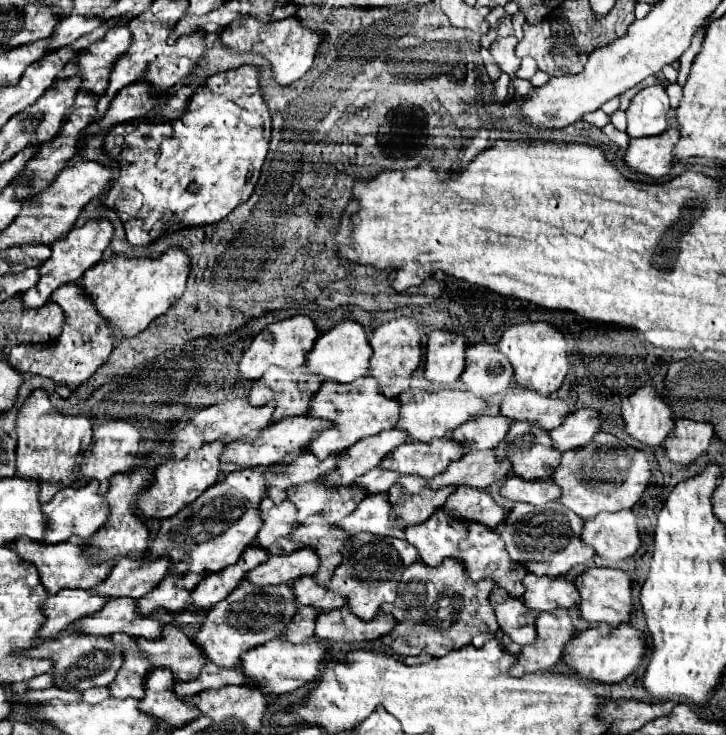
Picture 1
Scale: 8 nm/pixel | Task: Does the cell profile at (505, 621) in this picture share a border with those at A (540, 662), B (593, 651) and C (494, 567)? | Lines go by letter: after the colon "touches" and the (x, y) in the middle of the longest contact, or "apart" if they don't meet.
A: touches (536, 632)
B: apart
C: touches (509, 593)

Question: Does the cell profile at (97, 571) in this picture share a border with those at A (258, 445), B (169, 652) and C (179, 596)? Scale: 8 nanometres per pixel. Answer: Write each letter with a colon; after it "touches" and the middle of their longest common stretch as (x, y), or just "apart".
A: apart
B: apart
C: apart

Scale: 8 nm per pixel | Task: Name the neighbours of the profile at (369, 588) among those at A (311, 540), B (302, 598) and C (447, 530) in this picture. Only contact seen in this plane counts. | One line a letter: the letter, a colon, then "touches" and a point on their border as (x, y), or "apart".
A: touches (333, 571)
B: touches (337, 595)
C: touches (413, 546)

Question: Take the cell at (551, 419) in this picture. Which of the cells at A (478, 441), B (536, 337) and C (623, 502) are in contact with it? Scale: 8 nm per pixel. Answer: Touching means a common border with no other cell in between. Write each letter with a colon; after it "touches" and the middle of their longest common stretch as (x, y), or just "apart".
A: touches (507, 417)
B: touches (532, 389)
C: apart

